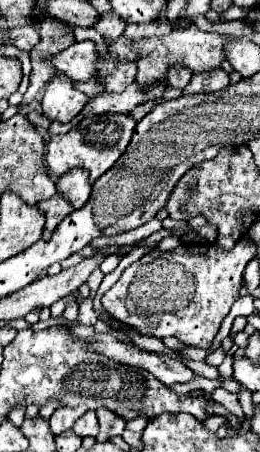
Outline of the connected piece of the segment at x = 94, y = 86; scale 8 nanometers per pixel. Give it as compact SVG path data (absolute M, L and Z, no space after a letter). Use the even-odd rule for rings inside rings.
M98 73L96 75L92 75L92 79L88 79L88 81L84 81L84 83L72 83L78 91L82 91L84 95L88 95L90 99L92 97L96 97L96 95L100 95L102 91L104 91L104 87L100 85L100 81L98 81Z

